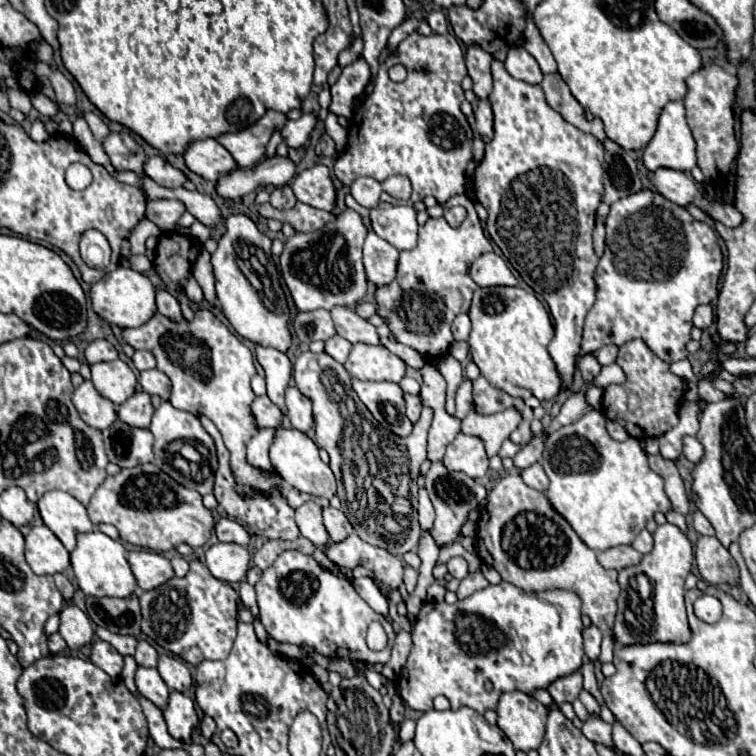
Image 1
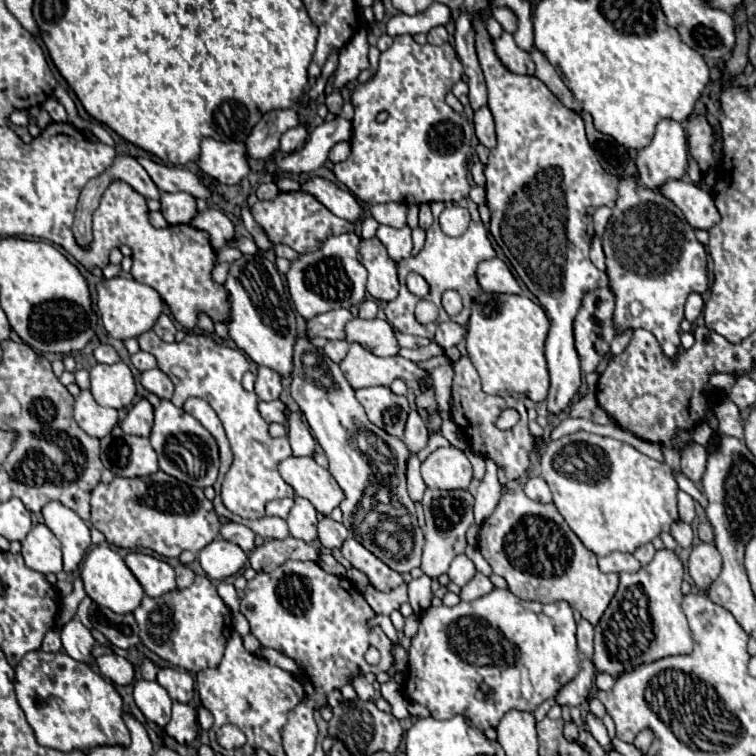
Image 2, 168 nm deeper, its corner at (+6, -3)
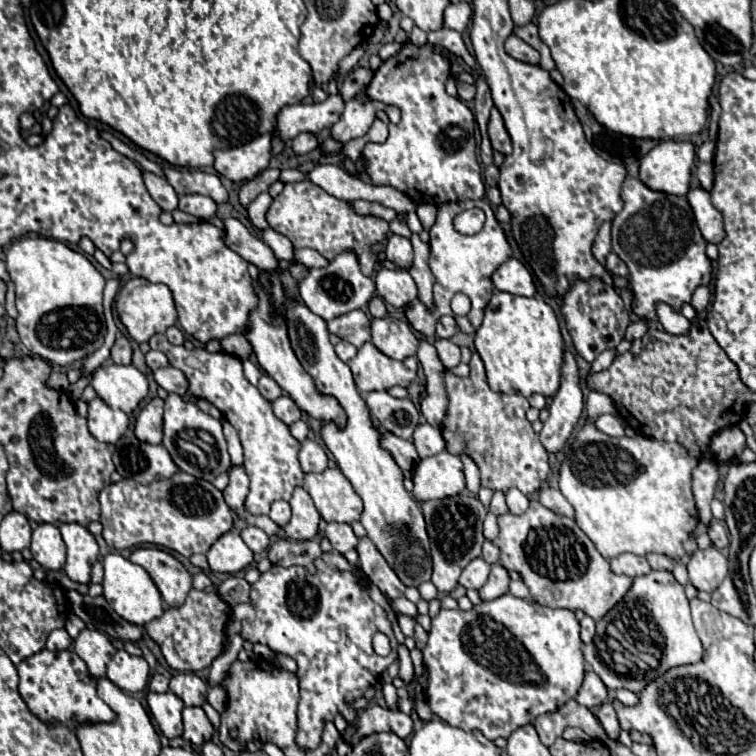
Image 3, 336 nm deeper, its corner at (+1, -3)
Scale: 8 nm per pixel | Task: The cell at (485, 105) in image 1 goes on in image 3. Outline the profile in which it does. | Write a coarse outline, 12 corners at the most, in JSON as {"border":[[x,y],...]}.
{"border":[[497,108],[491,110],[489,138],[497,152],[511,154],[511,138]]}

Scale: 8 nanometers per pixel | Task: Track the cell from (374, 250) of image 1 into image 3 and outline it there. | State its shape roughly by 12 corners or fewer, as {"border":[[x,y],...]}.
{"border":[[377,272],[379,296],[395,308],[417,298],[409,272]]}

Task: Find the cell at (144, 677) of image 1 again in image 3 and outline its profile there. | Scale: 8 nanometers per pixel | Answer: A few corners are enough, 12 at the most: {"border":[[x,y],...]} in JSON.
{"border":[[173,692],[147,702],[167,738],[183,734],[183,702]]}

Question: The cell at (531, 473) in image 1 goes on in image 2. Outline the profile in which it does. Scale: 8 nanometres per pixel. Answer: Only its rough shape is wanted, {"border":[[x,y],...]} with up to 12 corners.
{"border":[[540,476],[524,484],[524,494],[536,502],[552,502],[548,484]]}

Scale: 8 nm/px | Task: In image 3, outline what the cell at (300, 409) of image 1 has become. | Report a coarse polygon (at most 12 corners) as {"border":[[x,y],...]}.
{"border":[[301,444],[303,472],[323,472],[327,454],[319,444]]}

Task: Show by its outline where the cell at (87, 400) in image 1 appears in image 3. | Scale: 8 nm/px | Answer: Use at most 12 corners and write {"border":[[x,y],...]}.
{"border":[[101,398],[89,402],[89,432],[115,444],[129,416]]}

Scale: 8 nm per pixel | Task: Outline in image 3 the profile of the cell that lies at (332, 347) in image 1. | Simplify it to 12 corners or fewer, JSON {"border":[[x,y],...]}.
{"border":[[341,340],[335,352],[343,362],[357,354],[353,344]]}

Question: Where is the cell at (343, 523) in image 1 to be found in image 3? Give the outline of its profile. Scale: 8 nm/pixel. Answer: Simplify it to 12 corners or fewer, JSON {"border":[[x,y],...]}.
{"border":[[327,524],[325,536],[341,554],[359,542],[349,524]]}

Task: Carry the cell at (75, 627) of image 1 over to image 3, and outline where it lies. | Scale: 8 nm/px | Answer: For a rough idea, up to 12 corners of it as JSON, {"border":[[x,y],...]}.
{"border":[[85,628],[73,642],[91,676],[105,676],[117,652],[105,634]]}

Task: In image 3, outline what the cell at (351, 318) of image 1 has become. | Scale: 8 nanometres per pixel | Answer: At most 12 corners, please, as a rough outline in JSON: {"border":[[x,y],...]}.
{"border":[[371,322],[371,342],[389,358],[417,352],[417,336],[407,322]]}

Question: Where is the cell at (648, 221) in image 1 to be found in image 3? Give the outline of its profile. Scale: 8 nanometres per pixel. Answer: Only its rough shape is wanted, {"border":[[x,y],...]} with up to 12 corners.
{"border":[[631,176],[611,224],[633,312],[711,280],[687,198]]}

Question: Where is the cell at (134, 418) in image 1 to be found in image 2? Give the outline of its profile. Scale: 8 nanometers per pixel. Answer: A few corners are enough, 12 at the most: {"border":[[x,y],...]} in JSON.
{"border":[[138,400],[120,422],[126,434],[150,436],[152,404]]}

